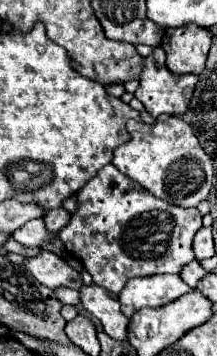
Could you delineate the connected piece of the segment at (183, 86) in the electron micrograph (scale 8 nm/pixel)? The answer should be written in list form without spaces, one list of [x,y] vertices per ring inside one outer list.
[[[156,45],[154,51],[144,59],[144,67],[140,73],[140,87],[136,89],[134,97],[142,101],[146,111],[158,119],[160,115],[184,115],[190,103],[190,97],[194,93],[198,77],[196,75],[174,75],[168,71],[164,63],[164,49],[162,45]]]

